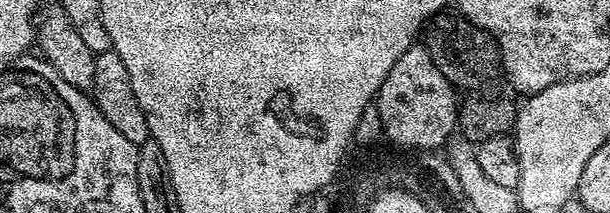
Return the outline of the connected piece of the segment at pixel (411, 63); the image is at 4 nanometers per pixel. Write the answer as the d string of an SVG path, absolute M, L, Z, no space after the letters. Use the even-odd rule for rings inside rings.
M415 43L408 51L404 51L404 55L400 55L400 59L396 59L396 63L392 63L392 71L388 71L384 83L378 88L376 108L382 120L382 128L389 129L396 141L403 141L405 145L432 145L435 150L439 150L451 140L449 137L456 133L459 124L460 98L457 95L449 79L439 68L431 65L431 56L425 44Z

